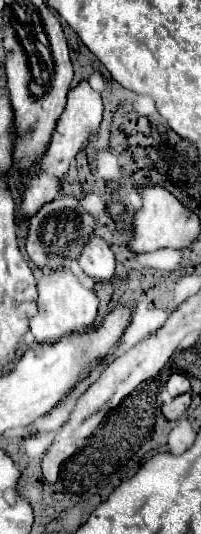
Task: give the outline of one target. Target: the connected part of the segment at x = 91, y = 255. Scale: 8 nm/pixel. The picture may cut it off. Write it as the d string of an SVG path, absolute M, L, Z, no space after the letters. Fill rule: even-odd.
M93 236L77 262L95 280L111 280L115 276L115 256L103 238Z

